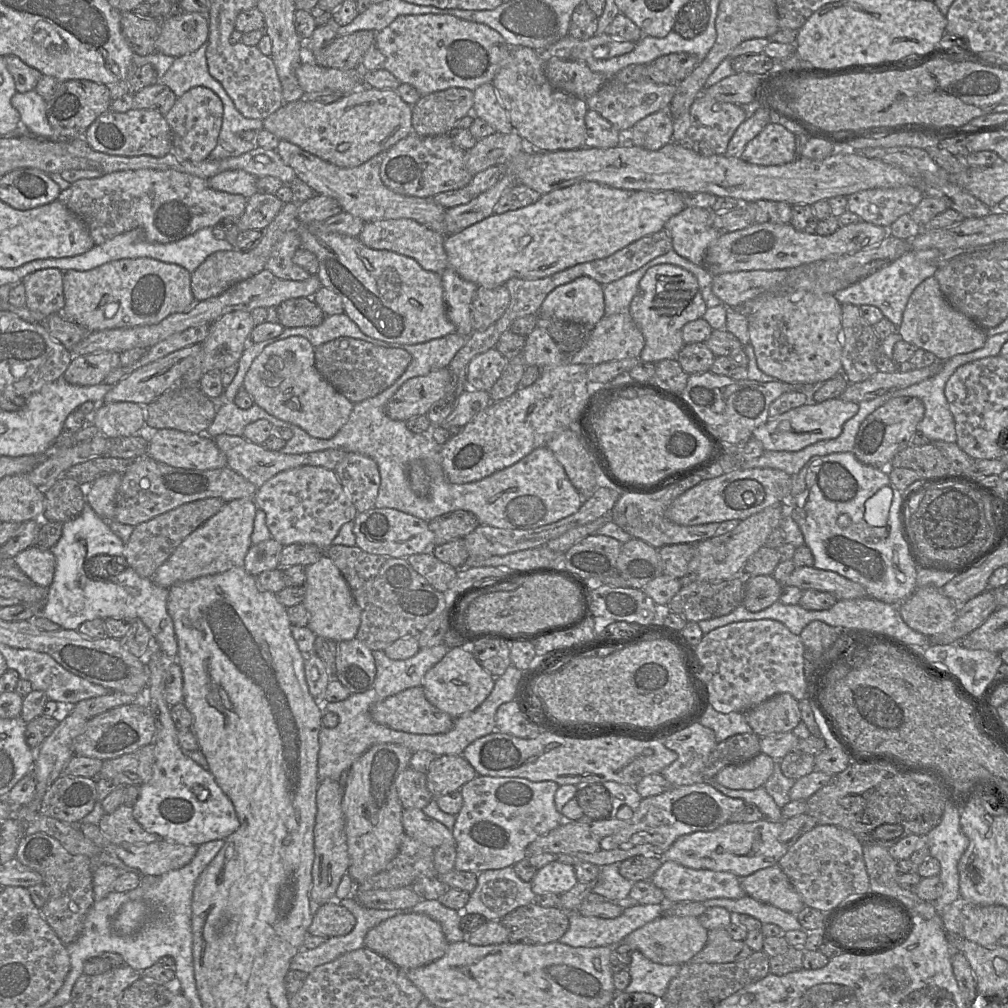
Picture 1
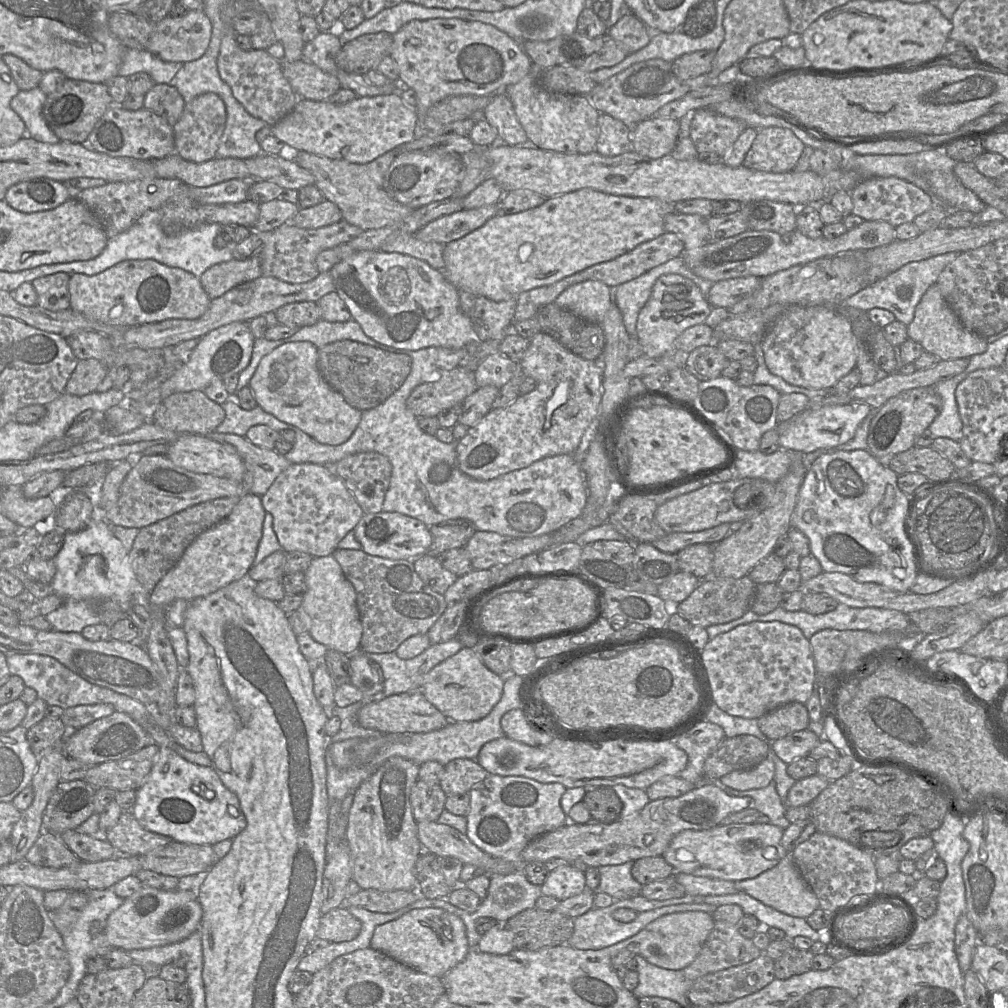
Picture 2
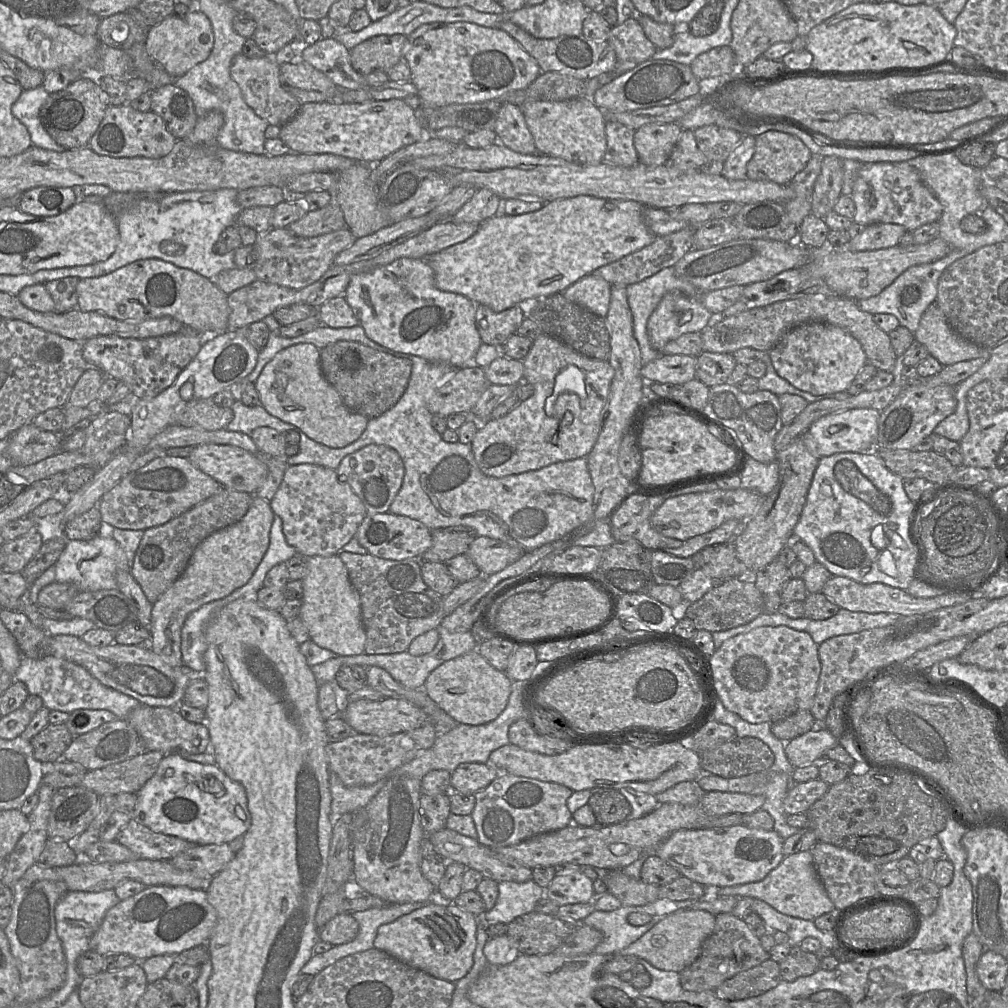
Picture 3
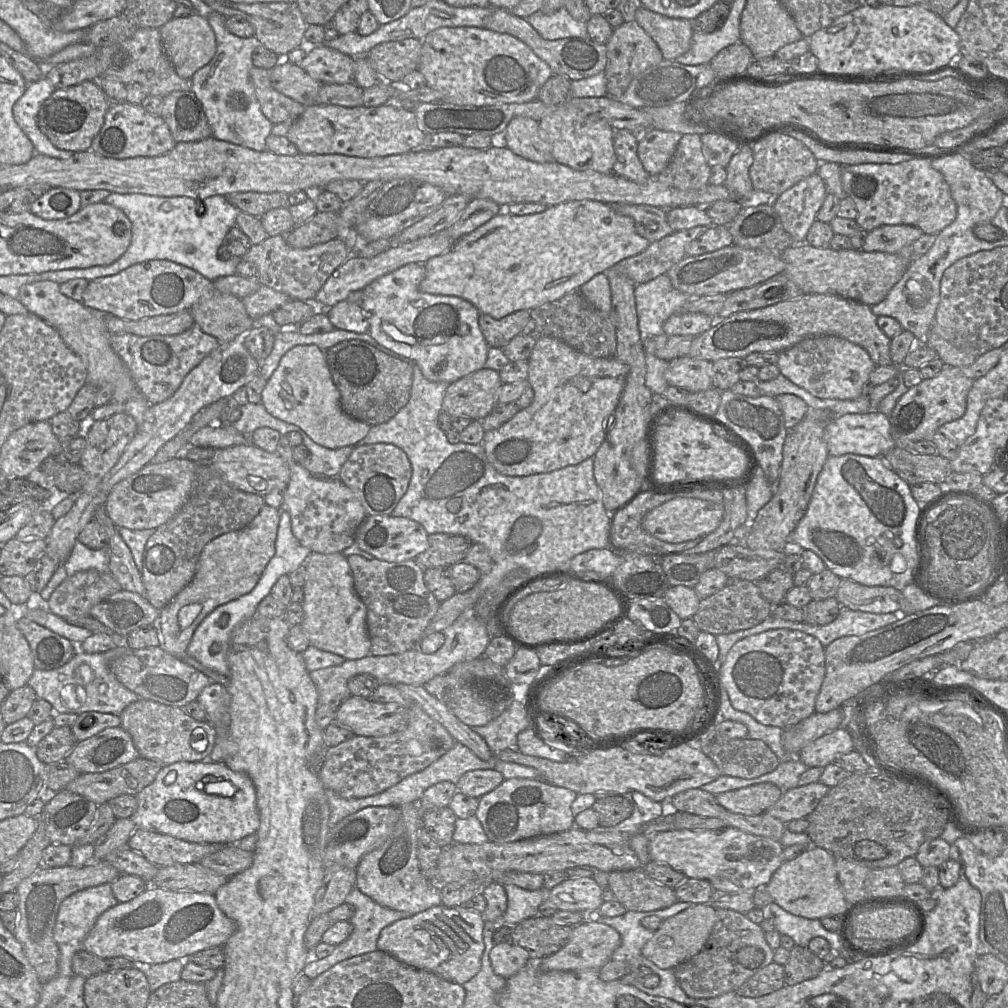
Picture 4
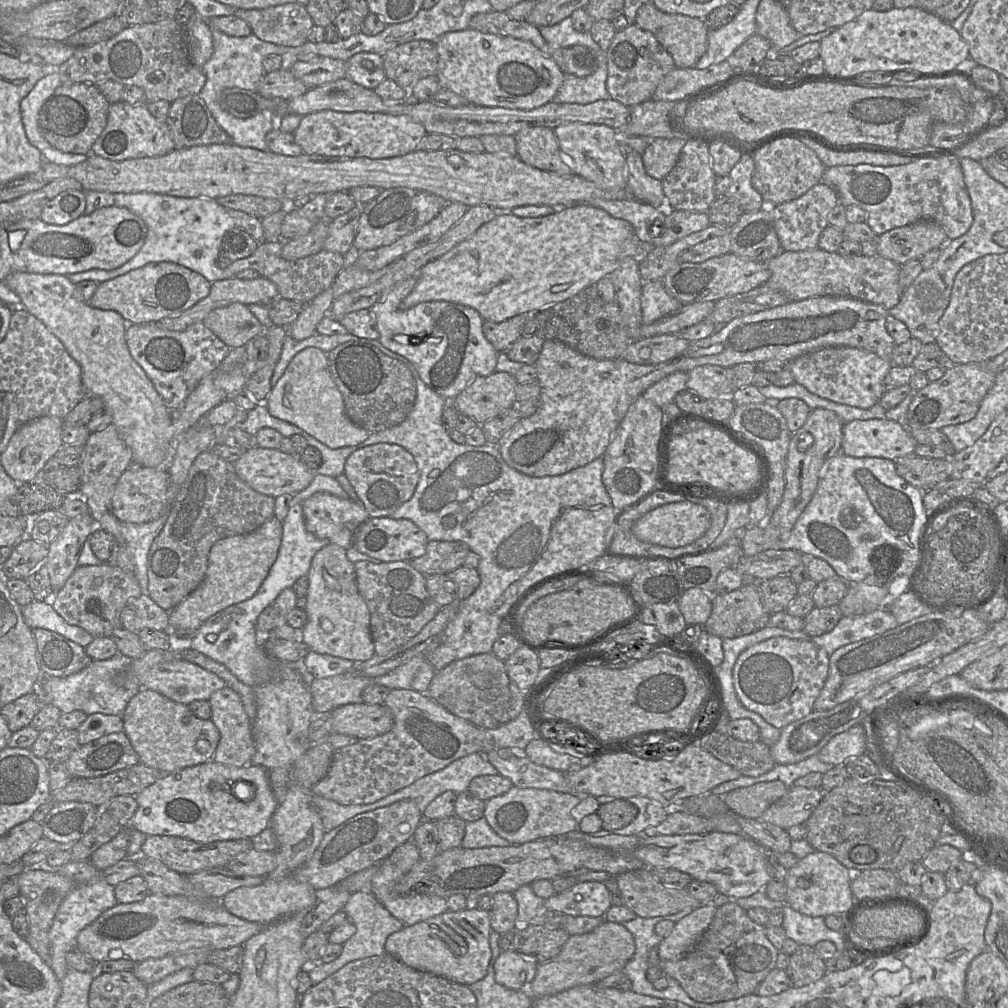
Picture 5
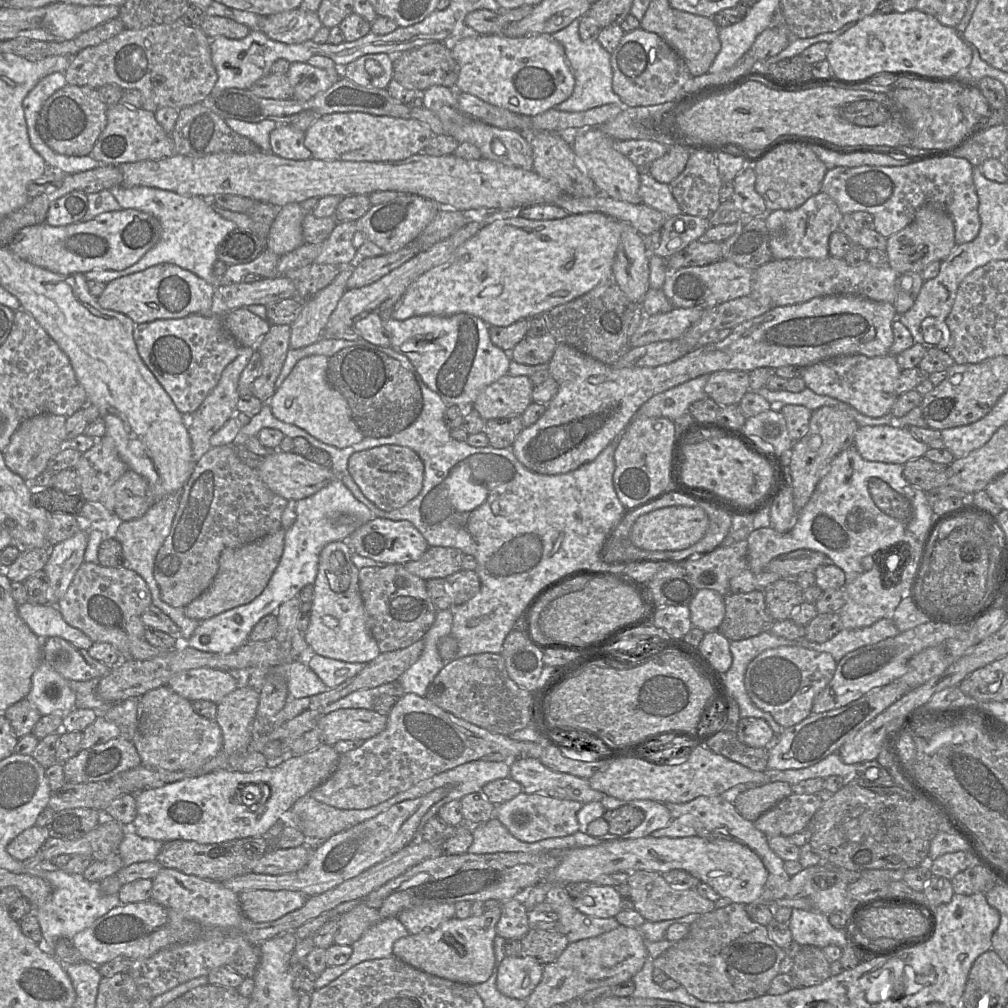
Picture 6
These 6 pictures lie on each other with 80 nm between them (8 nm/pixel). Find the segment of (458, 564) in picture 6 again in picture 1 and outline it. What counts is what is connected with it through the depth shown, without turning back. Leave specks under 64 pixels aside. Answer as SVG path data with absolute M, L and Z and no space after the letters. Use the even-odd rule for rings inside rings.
M465 510L449 512L429 522L429 527L435 535L435 545L465 538L478 525L479 522L476 516Z

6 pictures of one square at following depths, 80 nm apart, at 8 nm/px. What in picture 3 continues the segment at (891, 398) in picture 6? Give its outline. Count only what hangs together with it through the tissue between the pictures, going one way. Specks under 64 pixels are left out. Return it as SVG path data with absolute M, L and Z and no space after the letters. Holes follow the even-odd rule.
M809 322L794 327L768 354L780 377L815 396L845 392L868 363L857 339L846 330L824 322Z

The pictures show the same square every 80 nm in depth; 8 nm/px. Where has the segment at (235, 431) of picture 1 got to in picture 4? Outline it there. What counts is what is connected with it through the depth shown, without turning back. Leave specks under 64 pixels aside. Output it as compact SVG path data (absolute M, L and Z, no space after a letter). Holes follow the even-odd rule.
M248 402L239 406L239 409L241 411L240 418L228 425L231 425L233 429L242 434L250 436L258 428L269 427L277 430L283 436L286 436L289 432L299 432L312 441L310 436L299 426L273 417L261 403L254 404Z

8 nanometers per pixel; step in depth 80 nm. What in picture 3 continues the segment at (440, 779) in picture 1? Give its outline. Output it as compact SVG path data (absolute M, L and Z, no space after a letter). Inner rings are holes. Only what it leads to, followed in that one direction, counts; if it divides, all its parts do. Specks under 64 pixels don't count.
M462 763L451 772L451 791L462 794L475 794L485 789L499 776L499 770L490 764Z

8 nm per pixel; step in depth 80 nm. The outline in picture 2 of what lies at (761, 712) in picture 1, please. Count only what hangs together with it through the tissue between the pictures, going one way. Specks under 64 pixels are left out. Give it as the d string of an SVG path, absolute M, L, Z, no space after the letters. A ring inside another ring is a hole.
M790 702L757 719L760 731L769 741L775 741L795 731L808 729L810 719L804 704Z

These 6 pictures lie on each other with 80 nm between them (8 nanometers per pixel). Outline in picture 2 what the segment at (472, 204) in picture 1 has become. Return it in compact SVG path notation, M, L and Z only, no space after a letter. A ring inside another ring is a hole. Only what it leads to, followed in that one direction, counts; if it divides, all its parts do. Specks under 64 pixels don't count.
M499 202L474 209L462 209L430 222L415 236L424 242L438 242L446 245L479 228L498 214L498 211Z

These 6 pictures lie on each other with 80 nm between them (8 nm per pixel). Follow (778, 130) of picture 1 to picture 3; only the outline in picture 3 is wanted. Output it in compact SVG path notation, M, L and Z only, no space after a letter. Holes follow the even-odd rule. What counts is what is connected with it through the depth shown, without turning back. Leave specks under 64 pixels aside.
M767 131L755 137L755 151L747 164L747 178L788 185L802 171L812 153L796 136Z

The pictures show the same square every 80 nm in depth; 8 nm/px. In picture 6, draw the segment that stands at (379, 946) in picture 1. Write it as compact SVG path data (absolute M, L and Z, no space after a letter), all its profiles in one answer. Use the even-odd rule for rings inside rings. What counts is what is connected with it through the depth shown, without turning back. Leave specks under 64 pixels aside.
M497 906L481 916L451 918L434 930L398 939L393 945L393 956L415 969L445 980L471 986L483 983L493 972L493 943L500 916L501 908Z

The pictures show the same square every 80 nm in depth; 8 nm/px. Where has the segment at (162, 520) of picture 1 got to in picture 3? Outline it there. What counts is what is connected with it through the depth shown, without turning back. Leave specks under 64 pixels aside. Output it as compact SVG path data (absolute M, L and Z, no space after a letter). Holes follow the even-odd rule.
M224 487L167 523L144 530L131 565L131 572L151 604L182 575L196 547L212 533L240 521L249 510L253 498L249 493Z

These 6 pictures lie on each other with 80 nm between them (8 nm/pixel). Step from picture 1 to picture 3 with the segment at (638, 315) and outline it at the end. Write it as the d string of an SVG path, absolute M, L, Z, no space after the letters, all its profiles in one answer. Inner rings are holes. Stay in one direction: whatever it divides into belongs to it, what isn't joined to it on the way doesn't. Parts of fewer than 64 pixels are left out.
M667 293L647 322L652 346L661 353L669 341L684 333L701 333L707 328L711 315L712 312L701 303L700 297Z

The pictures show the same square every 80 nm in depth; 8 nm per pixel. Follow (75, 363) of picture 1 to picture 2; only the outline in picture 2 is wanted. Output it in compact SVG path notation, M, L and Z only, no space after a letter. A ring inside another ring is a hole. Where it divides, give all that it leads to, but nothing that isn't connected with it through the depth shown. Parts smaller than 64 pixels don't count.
M80 359L71 374L65 392L84 396L96 391L97 386L108 374L108 367L96 359Z

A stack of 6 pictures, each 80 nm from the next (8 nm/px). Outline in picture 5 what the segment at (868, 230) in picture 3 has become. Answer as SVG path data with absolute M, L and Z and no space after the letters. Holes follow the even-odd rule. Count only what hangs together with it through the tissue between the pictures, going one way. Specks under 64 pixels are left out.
M920 220L879 235L876 240L877 255L903 265L944 246L947 240L950 239L938 223Z

